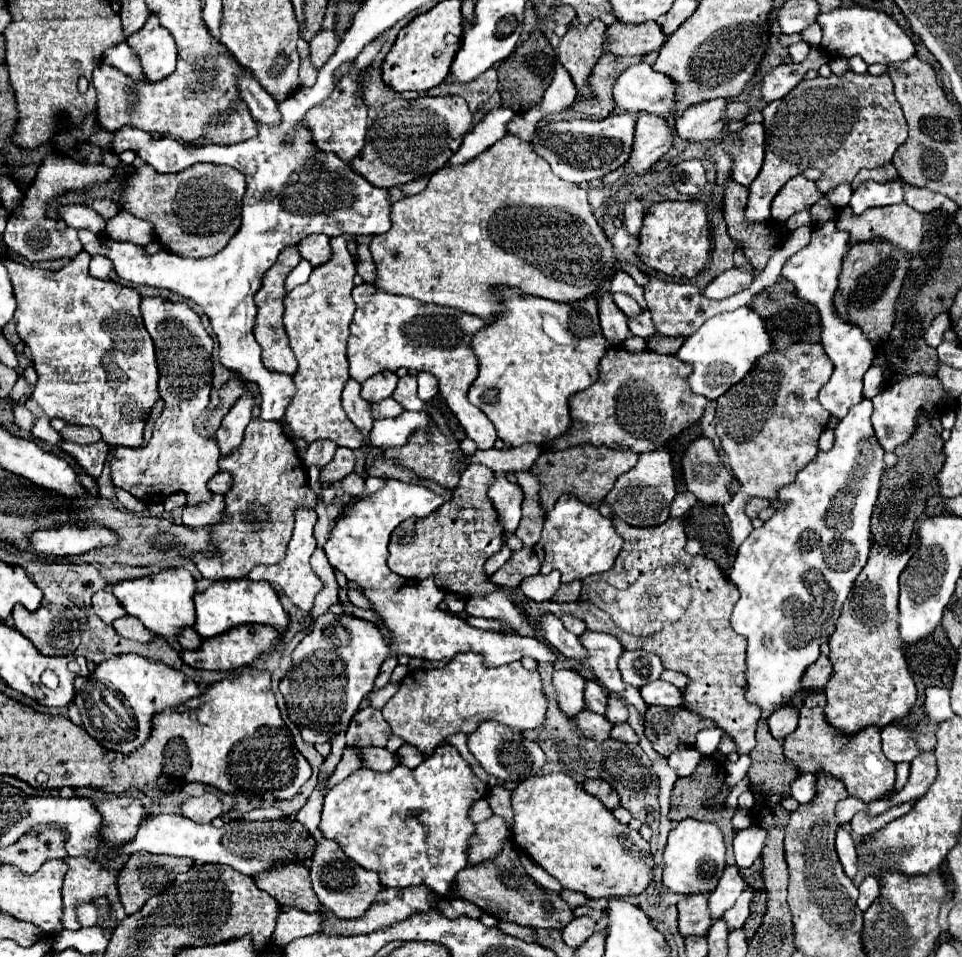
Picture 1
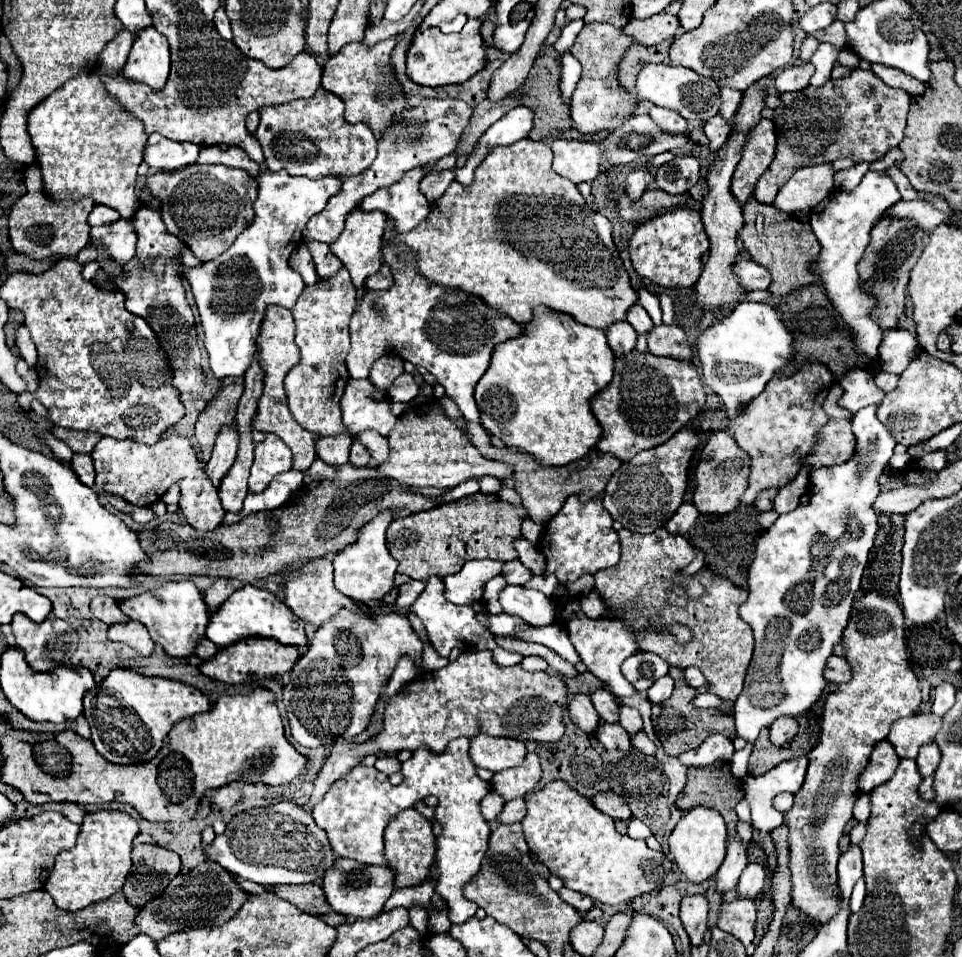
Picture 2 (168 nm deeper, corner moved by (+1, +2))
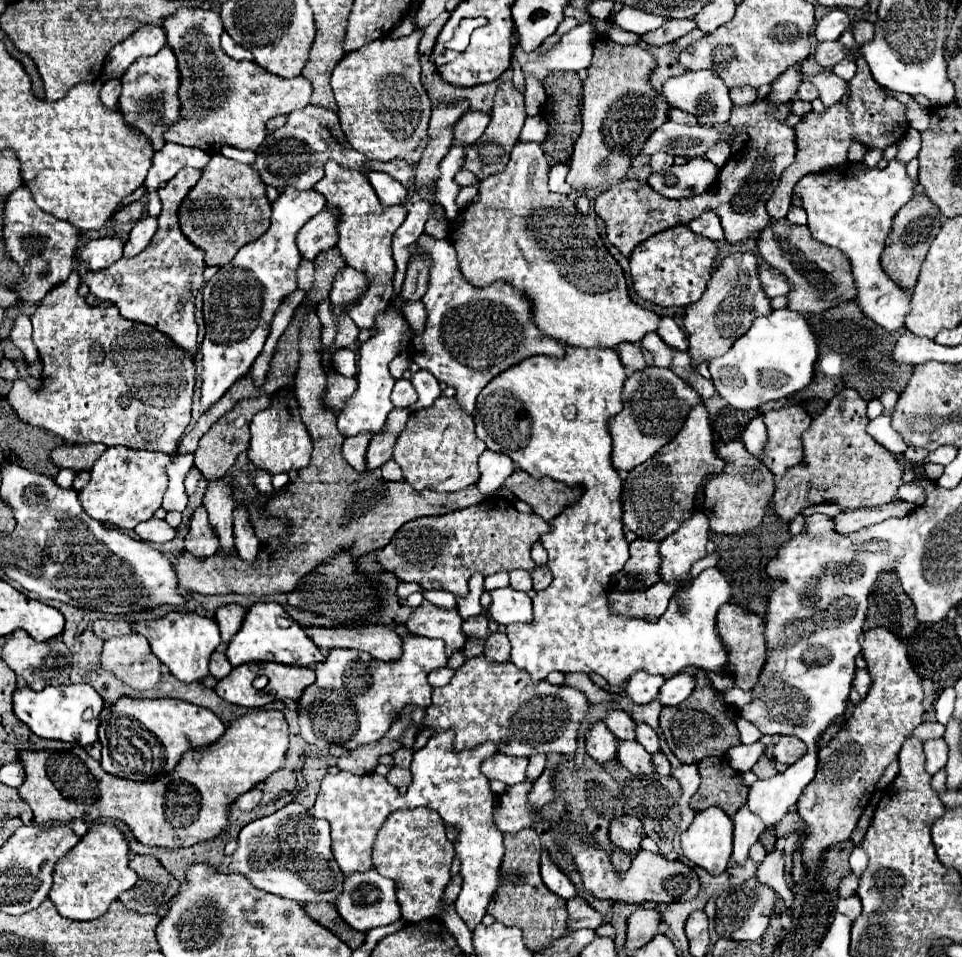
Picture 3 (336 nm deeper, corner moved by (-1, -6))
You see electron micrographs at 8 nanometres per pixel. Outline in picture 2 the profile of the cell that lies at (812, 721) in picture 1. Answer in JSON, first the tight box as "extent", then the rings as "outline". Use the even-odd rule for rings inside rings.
{"extent":[860,740,900,792],"outline":[[[888,740],[880,742],[874,748],[868,766],[860,774],[860,790],[872,792],[876,786],[888,782],[892,778],[892,774],[896,772],[898,764],[900,764],[900,758],[898,758],[894,746]]]}

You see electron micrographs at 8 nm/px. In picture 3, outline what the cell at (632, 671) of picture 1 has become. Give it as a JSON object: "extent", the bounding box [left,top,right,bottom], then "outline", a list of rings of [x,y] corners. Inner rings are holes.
{"extent":[626,670,664,704],"outline":[[[638,670],[630,676],[626,684],[626,694],[634,700],[634,704],[648,704],[658,698],[658,688],[664,684],[664,680],[664,676]]]}

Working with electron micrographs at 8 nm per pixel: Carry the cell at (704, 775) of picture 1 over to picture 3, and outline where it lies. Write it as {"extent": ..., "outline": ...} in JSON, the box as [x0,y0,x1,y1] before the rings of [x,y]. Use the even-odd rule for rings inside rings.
{"extent":[690,758,748,818],"outline":[[[704,758],[698,764],[700,788],[690,798],[690,808],[700,812],[710,806],[722,808],[730,818],[746,804],[748,786],[742,782],[740,772],[730,768],[726,758]]]}

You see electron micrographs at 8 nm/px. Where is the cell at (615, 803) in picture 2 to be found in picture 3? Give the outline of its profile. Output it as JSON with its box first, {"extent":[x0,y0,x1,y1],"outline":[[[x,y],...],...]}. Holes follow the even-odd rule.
{"extent":[610,816,644,852],"outline":[[[618,816],[610,822],[610,840],[626,852],[638,852],[644,836],[642,822],[636,816]]]}

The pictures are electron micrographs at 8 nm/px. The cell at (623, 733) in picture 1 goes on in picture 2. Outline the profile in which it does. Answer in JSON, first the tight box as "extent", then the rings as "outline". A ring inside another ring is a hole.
{"extent":[632,732,656,756],"outline":[[[644,732],[634,734],[634,736],[632,736],[632,744],[634,744],[634,748],[638,748],[640,752],[644,752],[644,754],[648,754],[648,756],[654,756],[654,754],[656,754],[654,742],[652,742]]]}

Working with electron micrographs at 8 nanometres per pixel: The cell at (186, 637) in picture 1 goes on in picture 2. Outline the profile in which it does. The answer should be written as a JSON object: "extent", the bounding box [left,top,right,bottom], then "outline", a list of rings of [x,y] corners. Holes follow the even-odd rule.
{"extent":[196,640,220,660],"outline":[[[204,640],[204,642],[200,642],[200,644],[198,644],[198,648],[196,648],[196,656],[198,656],[198,658],[202,658],[202,660],[210,660],[218,650],[220,650],[220,648],[218,648],[214,642]]]}

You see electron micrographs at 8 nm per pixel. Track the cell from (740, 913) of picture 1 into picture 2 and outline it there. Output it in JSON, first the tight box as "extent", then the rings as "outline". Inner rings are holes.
{"extent":[736,864,766,898],"outline":[[[748,864],[740,876],[740,882],[738,882],[738,888],[736,888],[736,894],[742,894],[742,896],[748,896],[748,898],[756,898],[762,888],[766,884],[766,866],[764,864]]]}

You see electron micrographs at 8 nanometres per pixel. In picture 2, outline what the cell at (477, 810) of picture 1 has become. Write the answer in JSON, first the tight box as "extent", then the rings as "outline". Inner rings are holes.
{"extent":[480,790,506,822],"outline":[[[496,790],[488,792],[488,794],[484,796],[482,804],[480,804],[480,808],[482,808],[482,816],[484,816],[488,822],[496,822],[496,818],[500,816],[504,804],[506,804],[506,800],[504,800]]]}

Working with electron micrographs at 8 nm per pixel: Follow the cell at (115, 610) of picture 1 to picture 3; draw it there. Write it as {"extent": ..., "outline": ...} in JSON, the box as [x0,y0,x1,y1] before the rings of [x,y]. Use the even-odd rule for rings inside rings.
{"extent":[94,620,132,640],"outline":[[[96,620],[94,622],[94,634],[100,636],[102,640],[108,640],[112,636],[124,636],[124,634],[130,634],[132,628],[128,622],[124,620]]]}

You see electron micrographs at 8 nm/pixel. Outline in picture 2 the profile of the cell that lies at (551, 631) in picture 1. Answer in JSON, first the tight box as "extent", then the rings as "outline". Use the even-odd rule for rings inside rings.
{"extent":[500,584,556,626],"outline":[[[508,584],[500,592],[502,612],[510,616],[522,618],[526,624],[532,626],[548,626],[556,622],[556,608],[554,602],[538,590],[528,590],[524,586]]]}

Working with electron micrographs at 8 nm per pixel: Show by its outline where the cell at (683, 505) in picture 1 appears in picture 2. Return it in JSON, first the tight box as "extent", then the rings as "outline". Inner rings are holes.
{"extent":[666,502,700,534],"outline":[[[684,502],[684,504],[676,510],[676,514],[668,520],[666,530],[668,530],[670,534],[686,534],[686,532],[696,524],[696,518],[698,518],[698,516],[700,516],[698,508],[696,508],[694,504],[690,504],[690,502]]]}

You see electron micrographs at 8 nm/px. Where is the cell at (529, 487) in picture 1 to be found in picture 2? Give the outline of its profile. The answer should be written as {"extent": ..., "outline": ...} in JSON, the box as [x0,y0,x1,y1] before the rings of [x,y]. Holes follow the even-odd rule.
{"extent":[378,402,512,490],"outline":[[[438,402],[416,404],[408,408],[402,416],[398,416],[396,426],[388,434],[388,444],[390,458],[386,464],[380,464],[378,470],[404,486],[432,486],[438,490],[452,490],[464,480],[478,480],[482,476],[494,476],[506,484],[512,484],[512,468],[504,462],[484,458],[466,436],[464,422],[450,420]]]}

